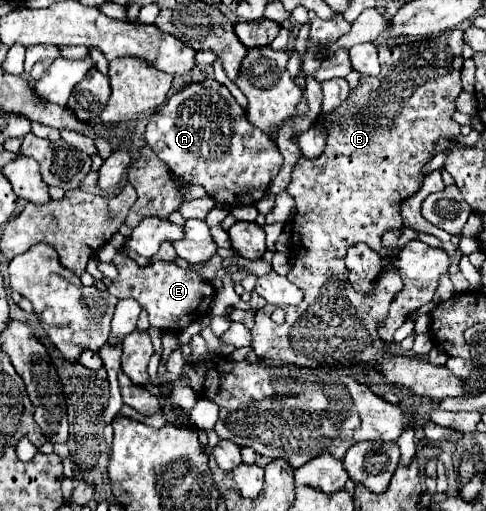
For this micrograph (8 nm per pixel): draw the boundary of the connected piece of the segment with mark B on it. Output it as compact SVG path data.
M451 28L447 30L447 34L423 38L395 48L379 46L381 74L375 78L363 78L361 84L351 90L349 100L343 102L339 114L335 114L335 122L331 122L331 134L327 134L327 146L323 154L315 160L299 158L293 168L293 180L287 188L287 192L295 198L297 208L291 238L295 238L299 244L299 256L295 258L295 264L290 268L287 278L301 288L303 300L299 306L285 308L283 324L275 324L271 320L271 312L275 310L273 305L267 304L259 312L255 312L251 347L255 348L257 356L267 356L269 362L291 362L301 368L317 368L325 362L331 362L333 366L347 366L349 362L377 362L379 372L389 384L409 388L415 394L435 400L447 396L463 396L465 388L461 378L453 376L445 366L433 366L431 362L387 354L385 344L379 342L379 322L383 322L391 300L403 286L399 274L395 274L395 268L389 266L383 278L375 282L373 296L355 294L355 290L351 290L351 284L347 282L345 270L345 254L347 248L353 244L369 244L369 248L381 248L381 256L389 258L397 248L385 250L385 246L381 244L381 236L387 230L397 228L401 232L399 244L407 244L415 238L417 232L403 226L399 206L405 198L421 188L423 178L419 174L421 168L433 158L437 140L441 136L459 136L459 124L451 120L451 114L455 112L455 98L461 92L461 50L463 32L459 28Z

